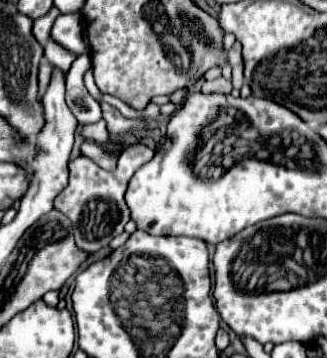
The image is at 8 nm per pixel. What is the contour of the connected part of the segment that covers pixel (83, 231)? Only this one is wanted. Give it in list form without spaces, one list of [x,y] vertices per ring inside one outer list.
[[[134,144],[126,150],[122,150],[118,166],[116,166],[114,172],[102,170],[90,158],[84,158],[84,156],[80,156],[76,160],[70,160],[70,164],[68,164],[70,182],[56,196],[54,208],[60,210],[62,214],[66,214],[72,220],[74,238],[76,238],[76,244],[82,250],[88,250],[92,254],[92,252],[108,246],[112,242],[112,238],[116,238],[118,234],[124,232],[124,226],[130,220],[130,208],[124,200],[126,188],[128,188],[132,176],[136,174],[136,170],[142,168],[146,162],[150,162],[152,156],[154,156],[154,152],[148,146]]]

